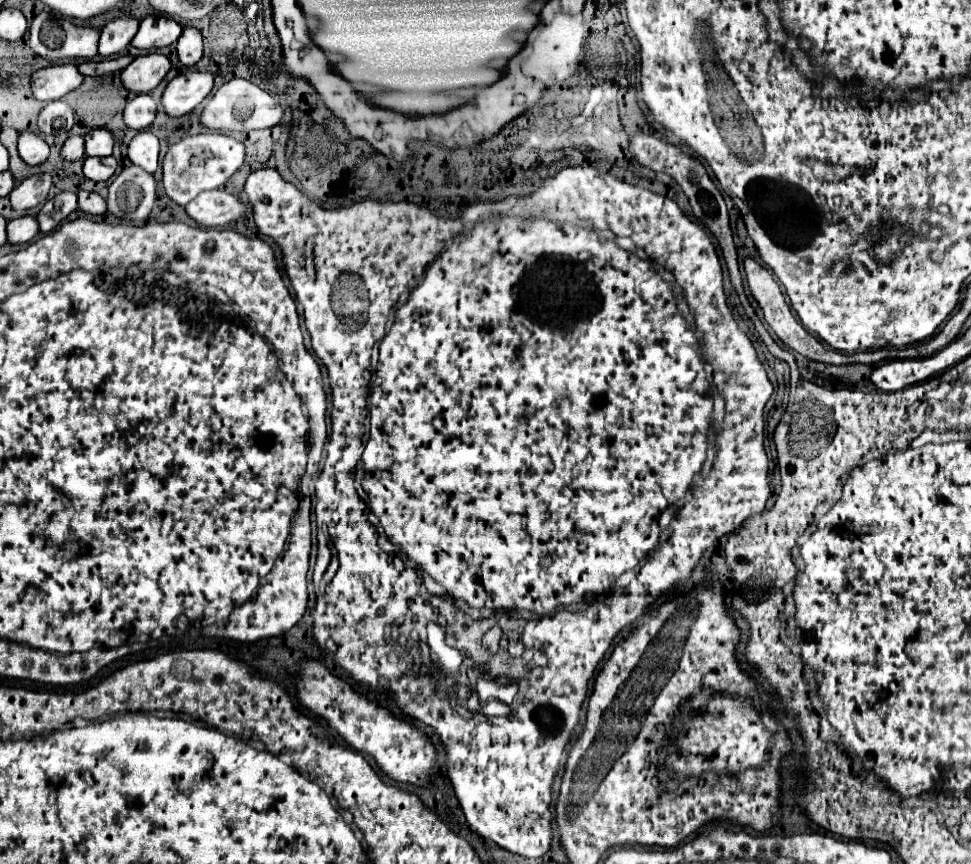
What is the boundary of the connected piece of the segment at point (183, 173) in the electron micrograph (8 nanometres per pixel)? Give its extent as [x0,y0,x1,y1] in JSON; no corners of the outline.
[163,132,245,206]

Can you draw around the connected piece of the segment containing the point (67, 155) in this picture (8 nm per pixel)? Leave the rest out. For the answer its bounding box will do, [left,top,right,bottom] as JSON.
[61,136,85,162]

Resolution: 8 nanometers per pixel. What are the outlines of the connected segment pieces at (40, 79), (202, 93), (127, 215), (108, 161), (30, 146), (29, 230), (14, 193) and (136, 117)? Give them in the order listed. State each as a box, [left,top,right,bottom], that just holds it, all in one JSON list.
[[31,64,83,102],[163,70,215,118],[105,166,155,222],[83,156,117,182],[19,132,49,168],[7,216,39,244],[9,174,51,210],[123,94,157,130]]

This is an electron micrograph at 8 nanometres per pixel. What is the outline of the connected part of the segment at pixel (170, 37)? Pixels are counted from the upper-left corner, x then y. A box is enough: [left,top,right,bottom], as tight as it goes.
[131,16,181,50]

